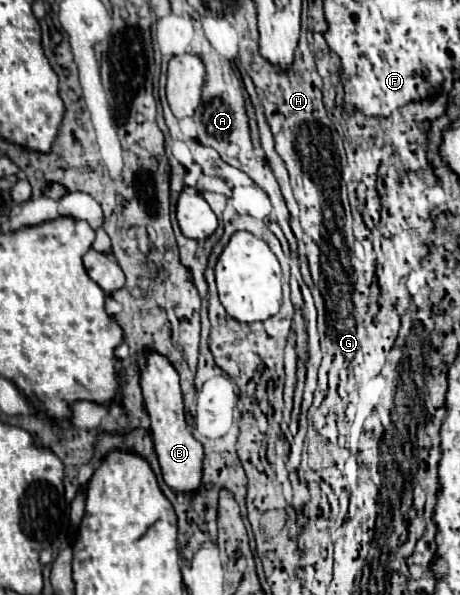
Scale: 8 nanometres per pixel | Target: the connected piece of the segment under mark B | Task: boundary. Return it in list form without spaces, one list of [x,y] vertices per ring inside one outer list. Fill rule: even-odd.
[[[147,351],[147,361],[145,361],[145,367],[141,369],[141,389],[143,389],[145,409],[151,417],[151,433],[153,433],[151,437],[153,437],[155,453],[157,453],[165,483],[175,493],[197,491],[201,485],[203,447],[187,431],[185,413],[183,413],[183,397],[181,397],[181,387],[179,387],[179,373],[165,355],[157,351]]]

